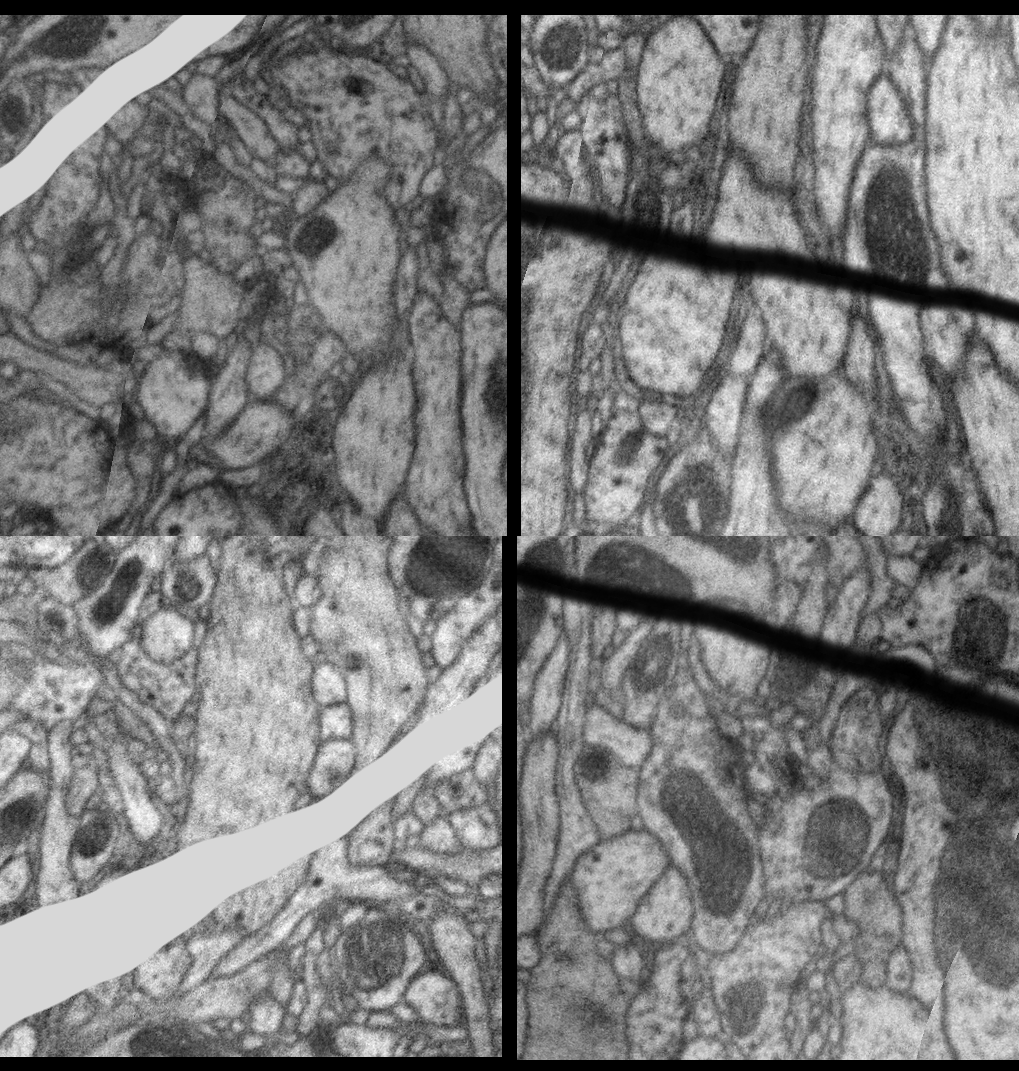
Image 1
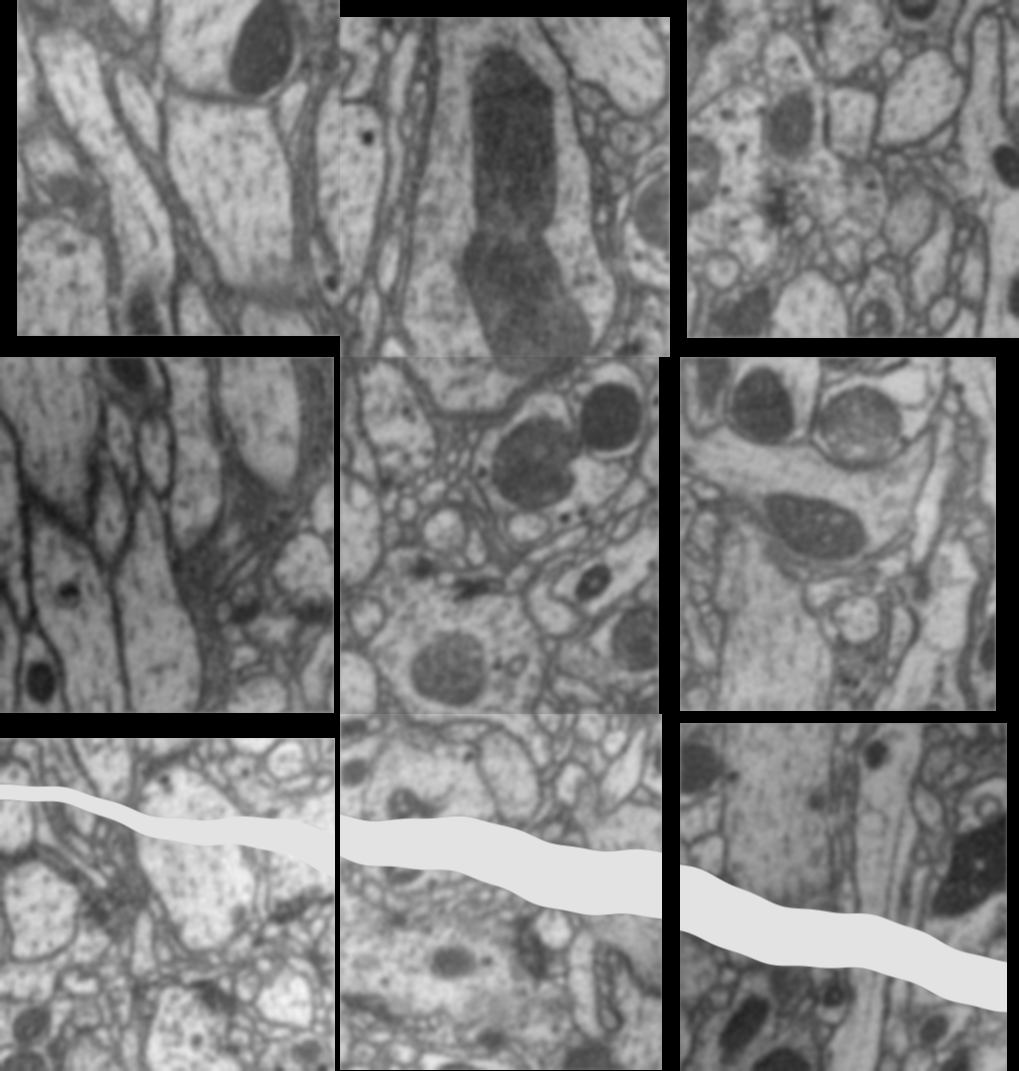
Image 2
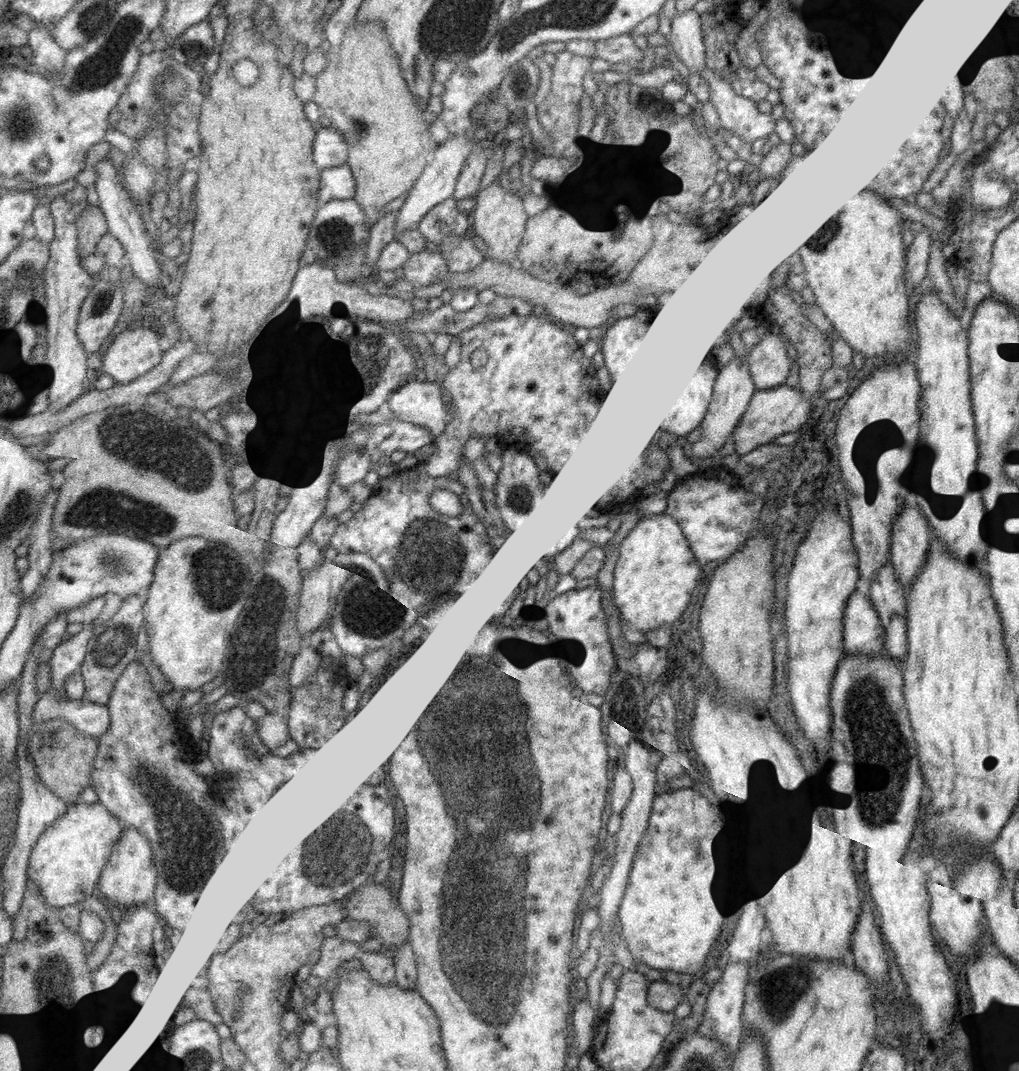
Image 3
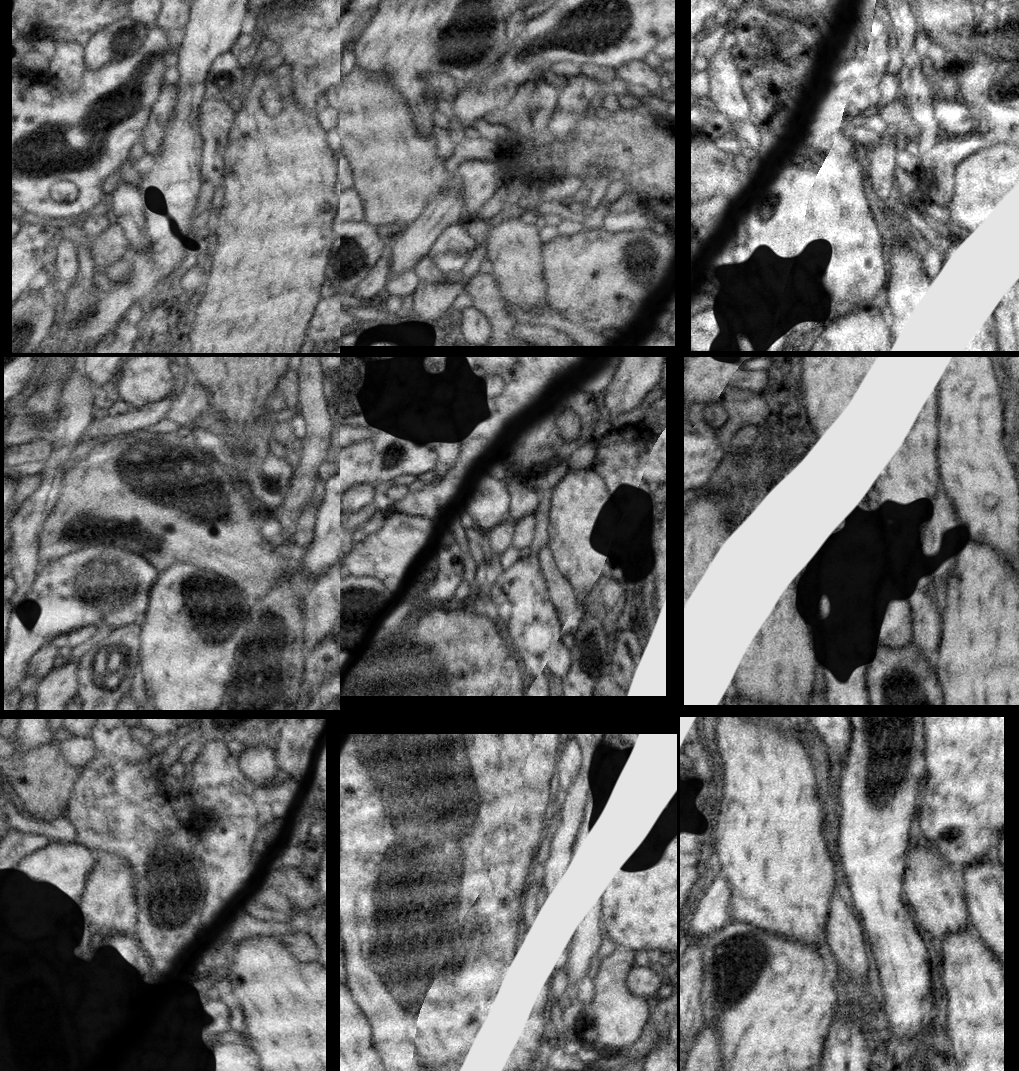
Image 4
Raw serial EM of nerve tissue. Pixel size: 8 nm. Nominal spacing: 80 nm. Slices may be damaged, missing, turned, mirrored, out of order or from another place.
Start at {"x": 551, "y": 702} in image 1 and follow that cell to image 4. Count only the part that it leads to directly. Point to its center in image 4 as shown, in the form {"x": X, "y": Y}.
{"x": 97, "y": 583}

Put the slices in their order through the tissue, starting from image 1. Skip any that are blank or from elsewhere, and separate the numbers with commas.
1, 3, 4, 2

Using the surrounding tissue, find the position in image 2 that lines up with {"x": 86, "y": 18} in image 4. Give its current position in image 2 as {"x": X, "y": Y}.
{"x": 979, "y": 1037}

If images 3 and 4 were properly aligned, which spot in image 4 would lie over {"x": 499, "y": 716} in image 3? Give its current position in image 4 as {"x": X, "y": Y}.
{"x": 426, "y": 686}

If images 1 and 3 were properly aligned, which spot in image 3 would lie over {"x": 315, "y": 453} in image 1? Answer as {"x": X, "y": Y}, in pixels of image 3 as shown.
{"x": 819, "y": 436}

